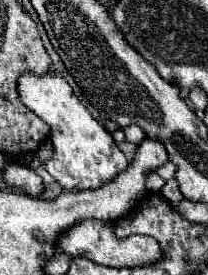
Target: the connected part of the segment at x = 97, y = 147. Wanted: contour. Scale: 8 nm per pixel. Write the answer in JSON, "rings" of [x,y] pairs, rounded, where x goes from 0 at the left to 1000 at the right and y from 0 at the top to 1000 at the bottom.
{"rings":[[[240,258],[212,280],[173,280],[154,265],[115,265],[87,287],[87,338],[96,338],[106,375],[125,389],[144,389],[192,433],[212,433],[250,462],[250,498],[240,498],[240,513],[260,520],[260,564],[250,564],[250,578],[202,589],[168,582],[163,567],[139,600],[149,615],[183,607],[192,596],[308,687],[356,695],[356,687],[471,687],[500,665],[519,665],[529,651],[548,651],[596,607],[615,607],[615,578],[567,542],[567,527],[548,520],[538,491],[433,418],[433,404],[385,375],[385,360],[356,345],[346,316],[288,273],[269,273],[260,258]]]}

